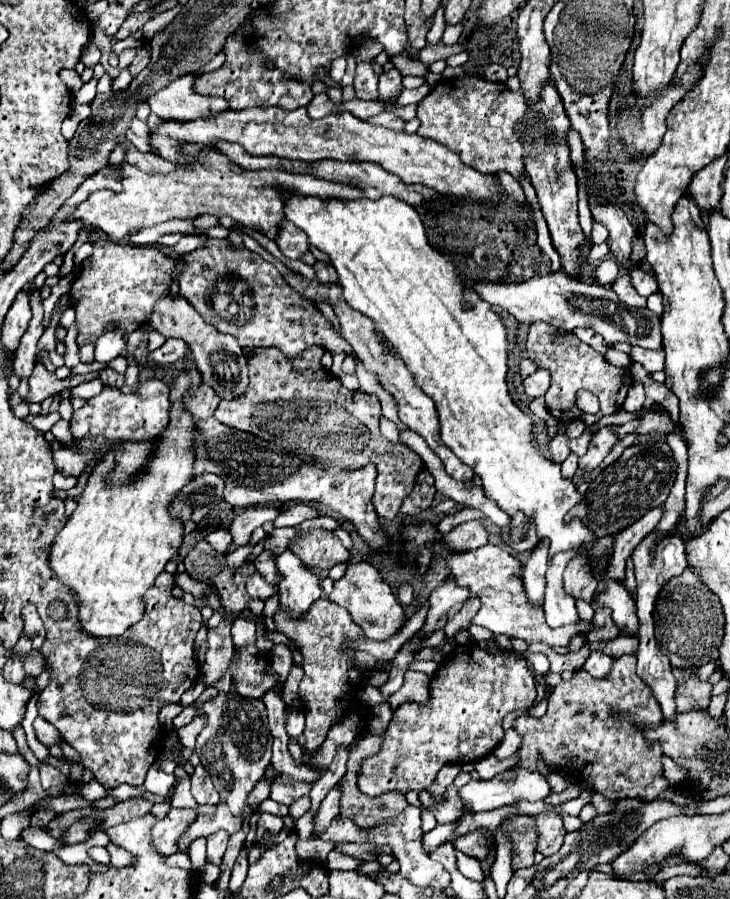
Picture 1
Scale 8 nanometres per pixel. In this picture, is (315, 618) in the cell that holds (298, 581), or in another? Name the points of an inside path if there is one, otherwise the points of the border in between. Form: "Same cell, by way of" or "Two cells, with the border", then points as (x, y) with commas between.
Two cells, with the border (280, 607), (282, 611), (288, 613), (290, 619), (300, 620), (310, 611), (313, 604), (324, 595)

